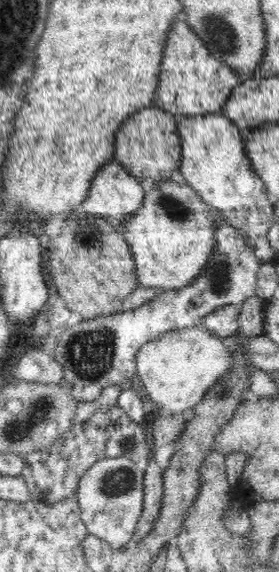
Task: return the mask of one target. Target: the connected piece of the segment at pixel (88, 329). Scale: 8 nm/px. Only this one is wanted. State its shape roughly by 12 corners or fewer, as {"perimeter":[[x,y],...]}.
{"perimeter":[[213,214],[215,246],[189,284],[59,337],[60,385],[96,402],[131,388],[135,353],[255,296],[263,263]]}

